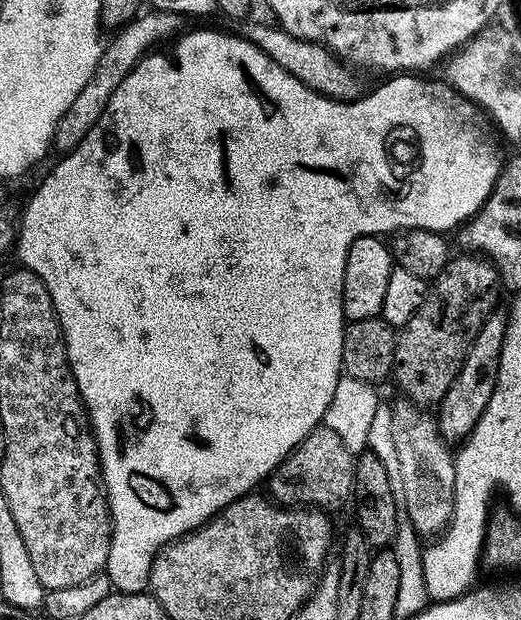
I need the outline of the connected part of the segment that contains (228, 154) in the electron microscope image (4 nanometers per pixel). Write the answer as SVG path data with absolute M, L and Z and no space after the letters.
M194 30L194 31L192 31L192 32L191 32L191 34L189 34L189 32L186 32L186 33L183 33L183 34L182 34L182 35L181 35L181 37L179 37L179 38L178 38L178 39L177 39L177 41L175 41L175 42L174 42L174 43L173 43L173 46L174 46L174 55L170 55L170 54L158 54L158 53L162 53L162 52L151 52L151 53L149 53L149 54L147 54L147 55L146 55L146 57L145 57L145 58L142 58L142 59L141 59L141 60L140 60L140 61L138 61L138 63L137 63L137 64L136 64L136 68L132 68L132 72L131 72L131 73L130 73L130 75L129 75L129 76L128 76L128 77L126 77L126 78L125 78L125 79L124 79L124 80L123 80L123 82L122 82L122 83L120 83L120 84L119 84L119 86L118 86L118 87L117 87L117 88L116 88L116 92L112 92L112 100L108 100L108 108L104 108L104 112L103 112L103 113L102 113L102 115L101 115L101 116L100 116L100 120L99 120L99 121L98 121L98 123L97 123L97 124L96 124L96 125L95 125L95 126L94 126L94 127L93 127L93 128L92 128L92 132L88 132L88 136L84 136L84 140L83 140L83 141L82 141L82 142L81 142L81 144L79 144L79 146L77 146L77 147L76 147L76 148L75 148L75 149L74 149L74 150L71 150L71 151L69 151L69 153L67 153L67 154L66 154L66 155L65 155L65 157L63 157L63 158L66 158L66 159L64 159L64 160L63 160L63 162L58 162L58 163L56 163L56 164L55 164L55 166L54 166L54 167L52 167L52 168L51 168L51 170L50 170L50 175L48 175L48 176L47 176L47 178L46 178L46 179L44 179L44 180L43 180L43 182L42 182L42 183L40 183L40 184L39 184L39 186L38 186L38 191L36 191L36 192L35 192L35 194L34 194L34 195L32 195L32 196L31 196L31 198L30 198L30 199L28 199L28 200L27 200L27 202L26 202L26 207L24 207L24 208L23 208L23 210L22 210L22 223L21 223L21 222L20 222L20 221L19 221L19 222L18 222L18 223L17 223L17 226L16 226L16 254L17 254L17 250L18 250L18 258L19 258L19 260L20 260L20 261L22 261L22 262L19 262L19 263L21 263L21 265L22 265L22 266L23 266L23 267L25 267L25 269L27 269L27 270L31 270L31 271L32 271L32 273L33 273L33 274L35 274L35 275L36 275L36 276L40 276L40 280L41 280L41 281L42 281L42 283L43 283L43 284L44 284L44 288L48 288L48 292L49 292L49 293L50 293L50 299L51 299L51 300L52 300L52 304L53 304L53 305L54 305L54 311L55 311L55 312L56 312L56 316L57 316L57 317L58 317L58 323L59 323L59 324L60 324L60 328L61 328L61 329L62 329L62 339L63 339L63 340L64 340L64 341L65 341L65 342L66 342L66 355L67 355L67 356L68 356L68 364L69 364L69 365L70 365L70 367L71 367L71 368L72 368L72 376L73 376L73 377L74 377L74 379L75 379L75 380L76 380L76 388L77 388L77 389L78 389L78 391L79 391L79 392L80 392L80 396L81 396L81 397L82 397L82 403L84 403L84 404L85 404L85 405L86 405L86 414L87 414L87 416L89 416L89 418L90 418L90 427L92 427L92 428L93 428L93 430L94 430L94 439L95 439L95 440L96 440L96 444L97 444L97 445L98 445L98 462L99 462L99 463L100 463L100 465L101 465L101 466L102 466L102 485L103 485L103 487L104 487L104 489L105 489L105 491L106 491L106 502L107 502L107 503L108 503L108 504L109 504L109 506L110 506L110 525L111 525L111 528L110 528L110 551L109 551L109 552L108 552L108 560L107 560L107 561L106 561L106 568L105 568L105 571L104 571L104 572L105 572L105 573L106 573L106 575L107 575L107 576L109 576L109 578L110 578L110 584L111 584L111 587L113 587L113 589L114 589L114 590L115 590L115 591L118 591L118 592L121 592L121 593L123 593L123 594L136 594L136 593L139 593L139 592L142 592L142 591L145 591L145 590L146 590L146 589L147 589L147 586L148 586L148 583L149 583L149 580L150 580L150 569L151 569L151 568L152 568L152 564L153 564L153 563L154 563L154 558L155 558L155 556L156 556L156 555L157 555L157 554L158 554L158 552L159 552L159 550L161 550L161 549L162 549L162 547L163 547L163 546L166 546L166 545L168 545L168 543L169 543L169 542L174 542L174 541L176 541L176 539L178 539L178 538L185 538L185 537L186 537L186 535L188 535L188 534L191 534L191 532L192 532L192 531L193 531L193 530L196 530L196 529L198 529L198 527L199 527L199 526L203 526L203 525L204 525L204 524L205 524L205 523L206 523L206 522L209 522L209 521L210 521L210 519L212 519L212 518L215 518L215 517L216 517L216 516L217 516L217 514L218 514L218 513L219 513L219 512L221 512L221 510L222 510L222 509L224 509L224 508L225 508L225 507L226 507L226 506L231 506L231 504L233 504L233 503L234 503L234 502L235 502L235 501L236 501L236 500L237 500L237 498L245 498L245 497L246 497L246 495L247 495L247 494L249 494L249 493L251 493L251 491L253 491L253 490L254 490L254 489L255 489L255 488L258 488L258 487L254 487L254 486L258 486L258 485L260 485L260 484L261 484L261 482L262 482L262 485L263 485L263 483L265 483L265 482L266 482L266 481L267 481L267 479L269 479L269 477L270 477L270 475L271 475L271 474L273 474L273 473L274 473L274 469L276 469L276 468L277 468L277 467L278 467L278 466L279 466L279 465L280 465L280 464L281 464L281 463L282 463L282 461L283 461L283 460L285 460L285 459L286 459L286 458L287 458L287 457L288 457L288 455L289 455L289 454L290 454L290 453L291 453L291 452L292 452L292 451L293 451L293 450L295 450L295 449L296 449L296 448L297 448L297 447L298 447L298 445L299 445L299 444L301 444L301 442L302 442L302 441L303 441L303 440L305 440L305 439L306 439L306 437L308 437L308 435L309 435L309 434L311 434L311 432L312 432L312 431L313 431L313 430L314 430L314 429L316 429L316 427L318 427L318 425L320 425L320 423L321 423L321 422L322 422L322 421L323 421L323 419L325 419L325 416L326 416L326 409L327 409L327 408L328 408L328 404L329 404L329 403L330 403L330 401L331 401L331 400L332 400L332 392L336 392L336 384L337 384L337 383L338 383L338 379L339 379L339 377L340 377L340 375L341 375L341 374L342 374L342 373L343 373L343 368L342 368L342 332L343 332L343 329L344 329L344 319L343 319L343 316L342 316L342 285L343 285L343 284L344 284L344 264L345 264L345 263L346 263L346 257L347 257L347 256L348 256L348 248L352 248L352 244L353 244L353 243L354 243L354 242L355 242L355 241L356 241L356 240L360 240L360 239L361 239L361 238L372 238L372 237L375 237L375 236L387 236L387 235L386 235L386 234L390 234L390 235L389 235L389 236L394 236L394 235L397 235L397 234L398 234L398 233L399 233L399 232L405 232L405 231L407 231L407 230L433 230L433 231L435 231L435 232L447 232L447 231L446 231L446 230L454 230L454 229L455 229L455 230L454 230L454 231L457 231L457 230L458 230L458 229L459 229L459 227L461 227L461 226L462 226L462 225L463 225L463 224L465 224L465 223L467 223L467 222L469 222L469 221L470 221L470 219L471 219L471 218L473 218L473 217L474 217L474 213L476 213L476 212L477 212L477 211L478 211L478 209L480 209L480 208L481 208L481 206L482 206L482 205L483 205L483 204L484 204L484 203L486 203L486 201L487 201L487 200L488 200L488 198L489 198L489 196L490 196L490 193L491 193L491 192L492 192L492 188L493 188L493 187L494 187L494 185L495 185L495 184L496 184L496 180L497 180L497 179L498 179L498 177L499 177L499 176L500 176L500 172L501 172L501 171L502 171L502 168L503 168L503 165L504 165L504 158L501 158L501 156L500 156L500 155L498 155L498 142L499 142L499 139L498 139L498 138L497 138L497 137L496 137L496 134L495 134L495 131L494 131L494 130L493 130L493 129L491 129L491 127L490 127L490 126L489 126L489 125L488 125L488 122L487 122L487 119L486 119L486 118L485 118L485 117L484 117L484 115L483 115L483 113L482 113L482 111L481 111L481 110L479 110L479 109L478 109L478 107L477 107L477 106L475 106L475 105L474 105L474 103L473 103L473 102L468 102L468 101L466 101L466 99L465 99L465 98L463 98L463 97L462 97L462 95L461 95L461 94L458 94L458 93L456 93L456 92L455 92L455 91L454 91L454 89L453 89L453 88L452 88L452 87L450 87L450 85L449 85L449 84L447 84L447 83L446 83L446 82L445 82L445 81L442 81L442 80L439 80L439 82L425 82L425 80L424 80L424 79L422 79L422 78L425 78L425 77L422 77L422 76L415 76L415 75L414 75L414 74L413 74L413 73L410 73L410 72L402 72L402 73L399 73L399 74L398 74L398 75L397 75L397 76L390 76L390 77L387 77L387 78L390 78L390 79L388 79L388 80L387 80L387 82L382 82L382 83L380 83L380 84L379 84L379 86L378 86L378 87L376 87L376 88L375 88L375 90L374 90L374 91L372 91L372 92L371 92L371 94L370 94L370 95L368 95L368 96L367 96L367 98L365 98L365 96L359 96L359 97L357 97L357 98L355 98L355 99L353 99L353 100L339 100L339 99L336 99L336 98L327 98L327 97L326 97L326 95L324 95L324 94L318 94L318 93L316 93L316 91L314 91L314 90L313 90L313 89L312 89L312 88L308 88L308 87L307 87L307 86L306 86L306 85L304 85L304 84L303 84L303 82L301 82L301 81L300 81L300 80L296 80L296 76L292 76L292 75L291 75L291 74L289 74L289 73L288 73L288 71L286 71L286 70L285 70L285 69L284 69L284 68L280 68L280 64L276 64L276 60L272 60L272 59L271 59L271 58L270 58L270 57L268 57L268 56L267 56L267 55L266 55L266 54L265 54L265 53L264 53L264 52L260 52L260 48L256 48L256 44L252 44L252 43L251 43L251 42L249 42L249 41L248 41L248 40L244 40L244 39L243 39L243 38L239 38L239 37L238 37L238 35L237 35L237 33L234 33L234 32L230 32L230 34L225 34L225 32L224 32L224 31L222 31L222 30Z

